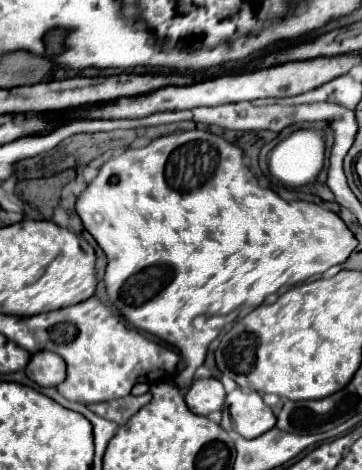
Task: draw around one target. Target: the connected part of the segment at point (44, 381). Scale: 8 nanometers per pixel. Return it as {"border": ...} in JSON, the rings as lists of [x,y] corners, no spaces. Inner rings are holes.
{"border":[[[40,351],[32,355],[26,375],[42,387],[54,387],[66,379],[66,363],[52,351]]]}

